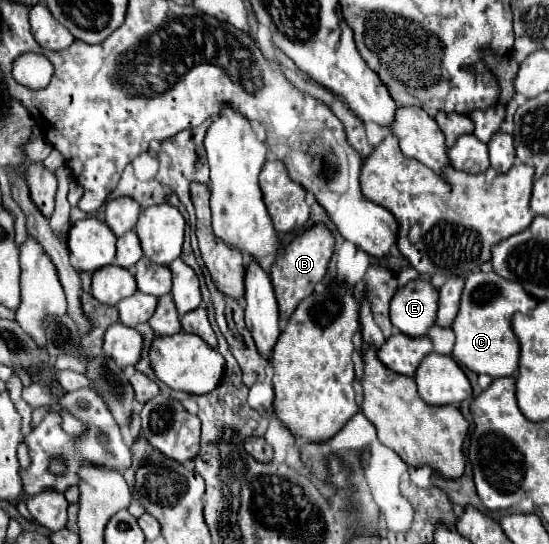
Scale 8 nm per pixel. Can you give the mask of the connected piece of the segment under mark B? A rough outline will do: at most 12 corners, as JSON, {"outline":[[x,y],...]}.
{"outline":[[319,222],[271,266],[281,318],[325,276],[335,238]]}

